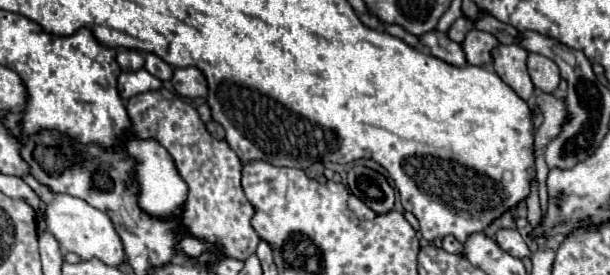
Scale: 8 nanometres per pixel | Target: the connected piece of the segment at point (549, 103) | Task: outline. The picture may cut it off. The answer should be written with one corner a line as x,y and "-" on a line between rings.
536,93
536,105
542,111
542,123
534,129
534,167
536,167
536,179
540,183
540,205
546,209
546,161
544,151
550,139
556,139
568,121
566,103
560,97
554,97
552,93

